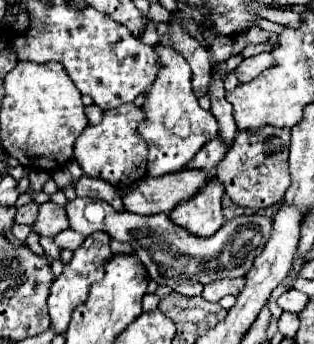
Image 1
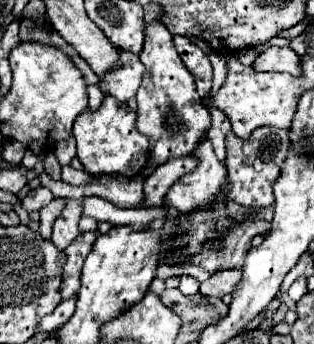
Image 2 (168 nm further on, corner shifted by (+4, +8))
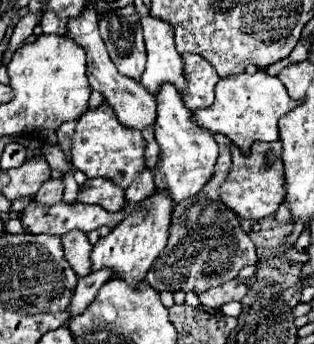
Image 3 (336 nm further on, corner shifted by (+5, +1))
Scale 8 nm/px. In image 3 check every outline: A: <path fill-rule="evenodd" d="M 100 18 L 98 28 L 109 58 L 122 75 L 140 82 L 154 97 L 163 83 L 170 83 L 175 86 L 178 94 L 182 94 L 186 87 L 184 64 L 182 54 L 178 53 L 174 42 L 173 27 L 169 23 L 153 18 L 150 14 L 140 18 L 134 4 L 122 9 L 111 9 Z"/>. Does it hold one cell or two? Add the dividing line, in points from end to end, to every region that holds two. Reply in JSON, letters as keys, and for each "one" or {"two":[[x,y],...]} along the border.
{"A":{"two":[[140,18],[139,22],[145,45],[145,66],[141,71],[140,81]]}}

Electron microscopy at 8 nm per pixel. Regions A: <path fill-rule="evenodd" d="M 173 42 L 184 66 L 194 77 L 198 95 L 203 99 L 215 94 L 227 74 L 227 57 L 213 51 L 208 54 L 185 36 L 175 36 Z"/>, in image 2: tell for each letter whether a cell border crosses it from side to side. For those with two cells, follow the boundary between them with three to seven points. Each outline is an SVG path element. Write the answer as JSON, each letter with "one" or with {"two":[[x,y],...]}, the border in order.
{"A":{"two":[[209,54],[209,62],[212,68],[210,94]]}}

